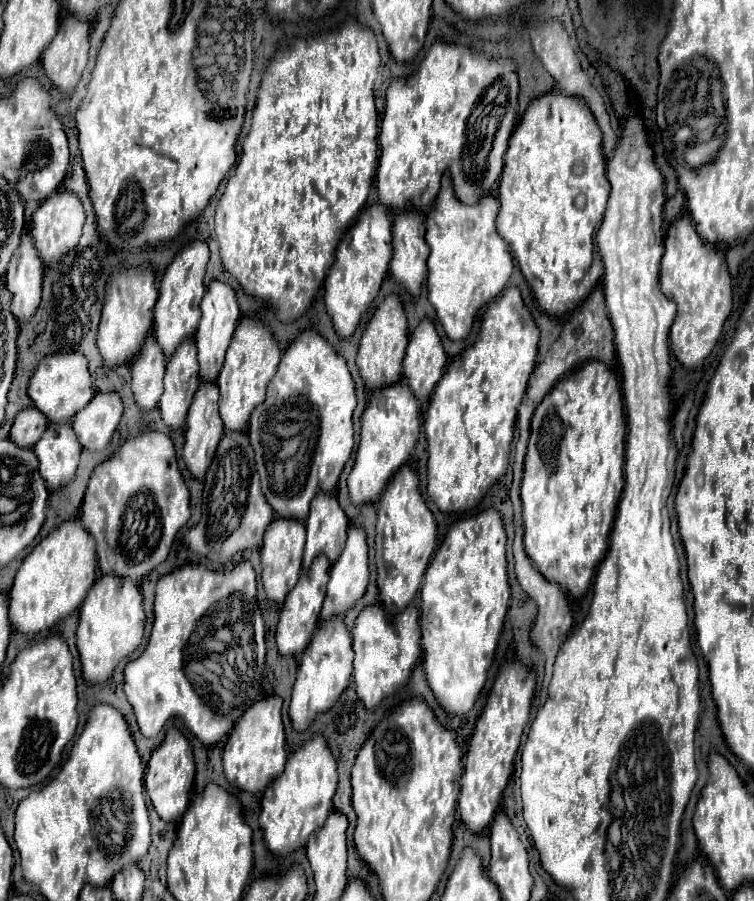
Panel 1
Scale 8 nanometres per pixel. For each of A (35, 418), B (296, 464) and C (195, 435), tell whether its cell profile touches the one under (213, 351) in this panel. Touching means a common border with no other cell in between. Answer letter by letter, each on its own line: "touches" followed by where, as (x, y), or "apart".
A: apart
B: apart
C: touches (208, 381)

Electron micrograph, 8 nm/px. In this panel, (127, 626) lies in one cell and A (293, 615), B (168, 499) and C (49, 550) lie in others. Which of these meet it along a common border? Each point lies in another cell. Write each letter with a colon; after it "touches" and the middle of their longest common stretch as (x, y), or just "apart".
A: apart
B: touches (121, 576)
C: touches (88, 591)

